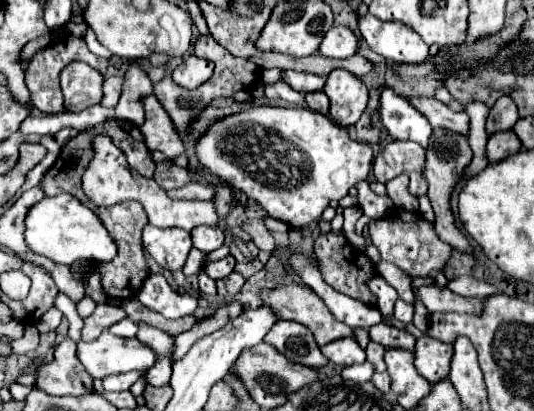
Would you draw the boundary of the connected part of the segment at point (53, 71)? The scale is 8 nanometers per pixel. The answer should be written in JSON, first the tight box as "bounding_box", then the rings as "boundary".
{"bounding_box":[26,33,108,115],"boundary":[[[64,33],[64,35],[58,37],[56,43],[52,43],[48,47],[44,47],[42,51],[38,51],[30,59],[30,63],[28,63],[28,69],[26,69],[26,87],[32,93],[30,105],[34,105],[44,115],[58,115],[58,113],[64,111],[64,99],[62,99],[62,89],[60,89],[60,71],[68,63],[72,63],[72,61],[84,61],[90,67],[94,67],[96,71],[100,71],[100,73],[104,73],[106,67],[108,67],[108,59],[102,59],[102,57],[90,53],[88,47],[86,47],[86,43],[84,43],[84,39],[72,37],[72,35]]]}

